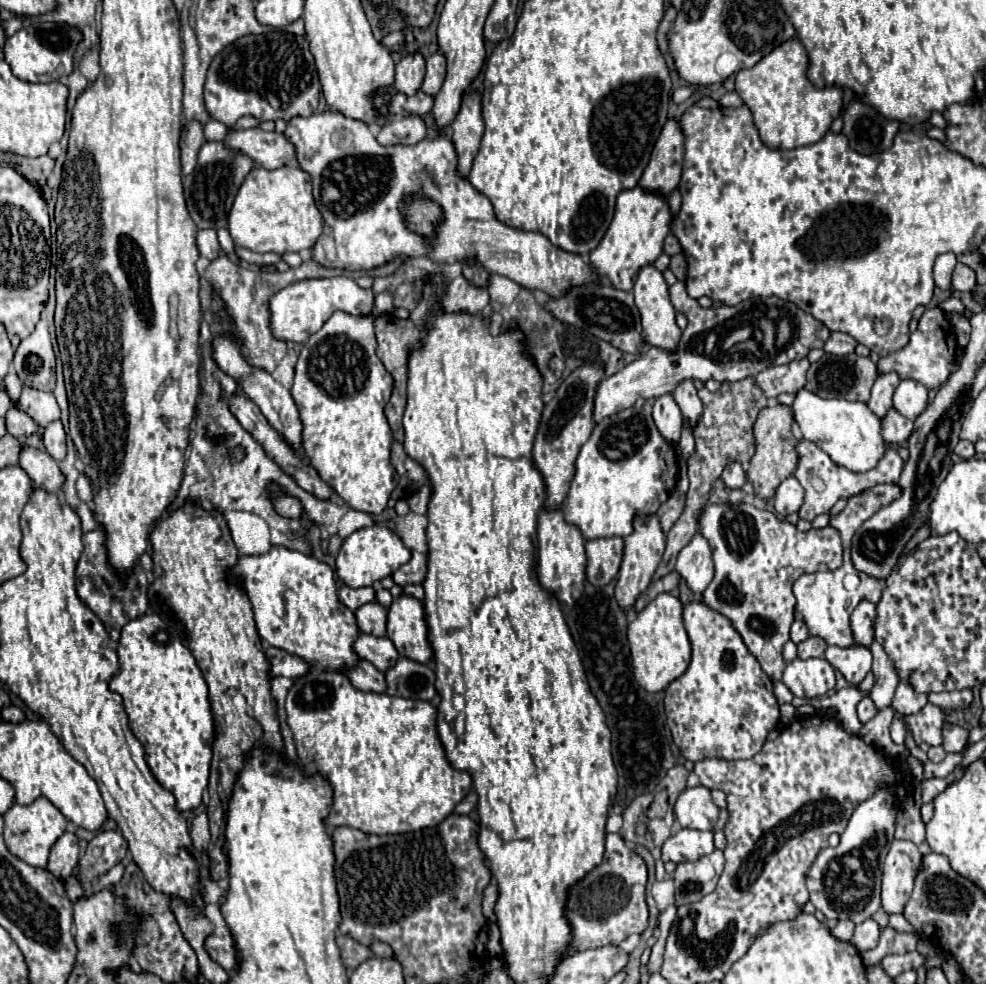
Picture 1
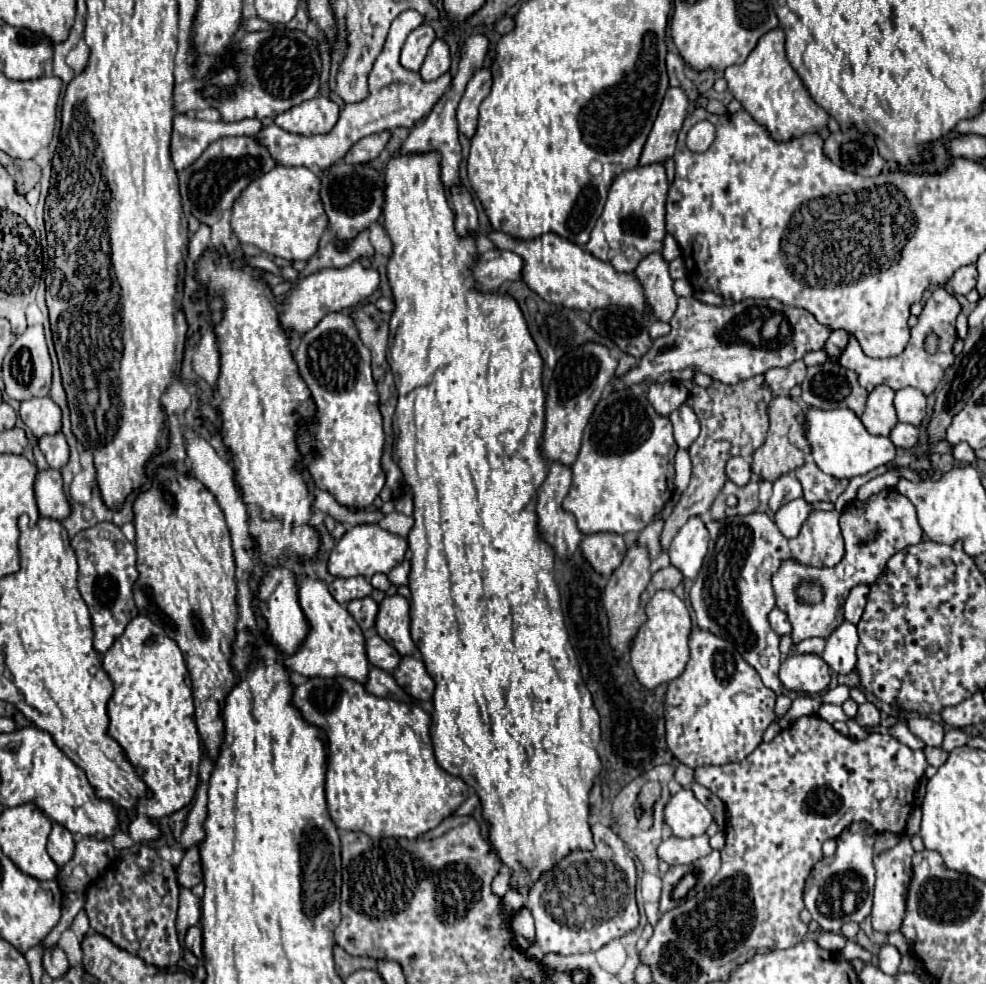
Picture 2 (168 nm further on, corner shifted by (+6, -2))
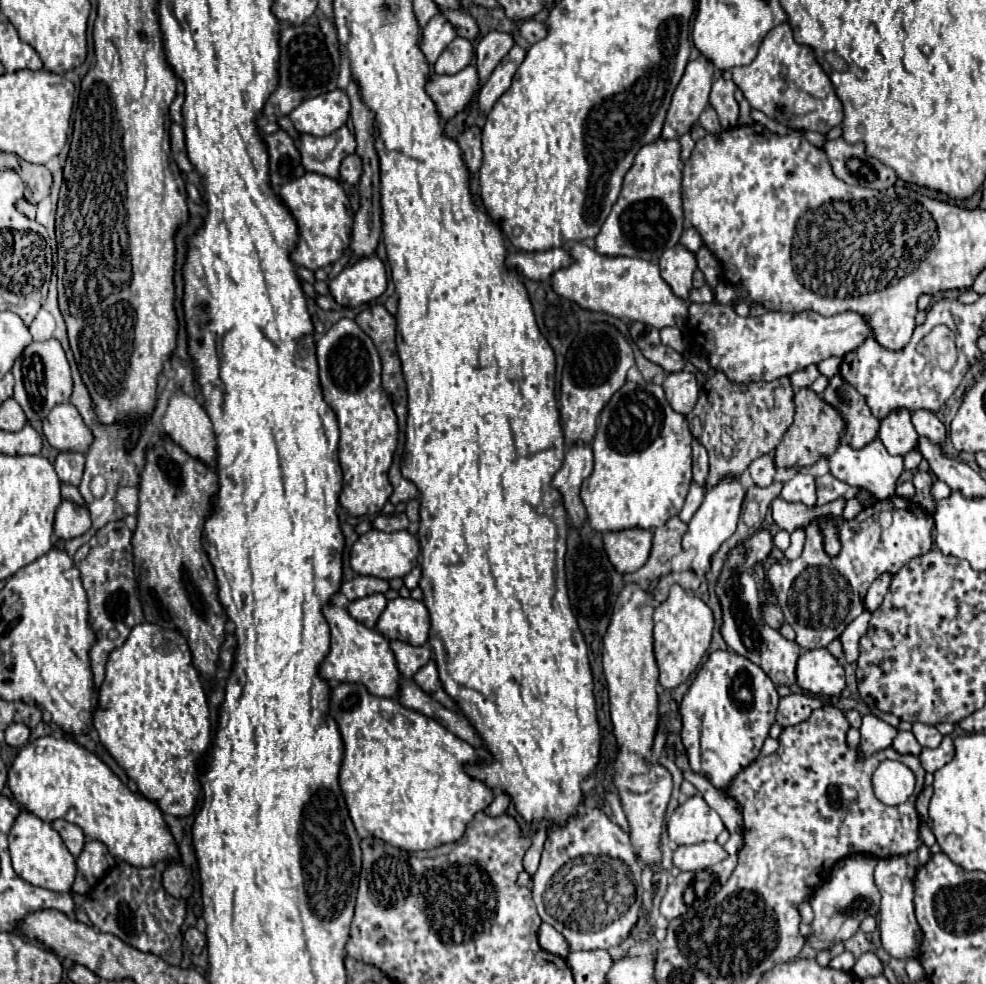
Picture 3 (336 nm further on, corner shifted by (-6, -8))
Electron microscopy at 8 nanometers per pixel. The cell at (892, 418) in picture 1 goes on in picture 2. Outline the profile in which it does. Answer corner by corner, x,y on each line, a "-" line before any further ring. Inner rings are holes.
897,422
897,426
891,430
889,438
897,448
905,448
907,450
907,448
913,448
919,442
919,428
911,426
911,424

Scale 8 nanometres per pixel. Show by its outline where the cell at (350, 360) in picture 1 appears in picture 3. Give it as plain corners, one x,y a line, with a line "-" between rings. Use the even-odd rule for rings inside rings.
341,318
317,342
317,364
323,398
339,420
339,463
343,468
339,504
351,516
379,512
393,492
387,472
397,448
397,418
381,388
379,354
371,338
353,320

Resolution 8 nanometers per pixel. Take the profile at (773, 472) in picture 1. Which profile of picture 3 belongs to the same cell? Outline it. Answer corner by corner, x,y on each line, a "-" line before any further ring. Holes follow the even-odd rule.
801,388
795,394
795,422
789,426
781,444
775,448
775,458
773,460
779,468
787,468
787,470
797,470
799,472
803,468
809,468
817,460
821,460
823,456
827,458
837,450
843,428
845,428
845,422
839,416
837,410
833,410
827,402
823,402
809,388

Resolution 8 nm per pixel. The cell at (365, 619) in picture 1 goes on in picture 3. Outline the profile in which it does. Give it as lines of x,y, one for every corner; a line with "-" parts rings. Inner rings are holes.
373,594
373,596
365,596
361,600
351,602
347,610
357,622
361,622
373,630
377,626
381,612
385,610
385,606
387,606
387,598
383,594

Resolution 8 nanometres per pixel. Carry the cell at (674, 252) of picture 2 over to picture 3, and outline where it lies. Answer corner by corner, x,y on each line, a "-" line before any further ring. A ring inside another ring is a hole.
695,228
685,230
679,242
681,242
681,244
685,244
685,248
689,248
689,252
693,252
693,254
695,254
695,252
699,252
699,248
703,246
703,240
701,240
701,236
699,236
699,232
697,232

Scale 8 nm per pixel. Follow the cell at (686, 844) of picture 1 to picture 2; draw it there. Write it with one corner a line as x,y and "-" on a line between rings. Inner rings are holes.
695,836
695,838
667,838
661,842
657,854
661,860
665,860
669,866
673,864
691,864
711,852
709,836

